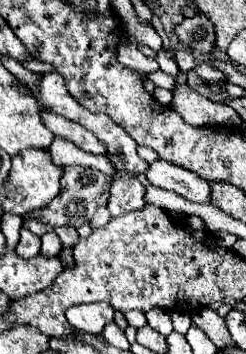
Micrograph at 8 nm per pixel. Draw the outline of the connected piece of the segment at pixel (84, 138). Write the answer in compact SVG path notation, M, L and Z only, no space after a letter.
M41 112L41 116L43 116L43 124L55 136L61 136L61 138L75 142L85 152L107 156L107 148L103 146L103 142L99 142L99 138L95 138L95 134L91 134L87 128L83 128L77 122L71 122L67 118L59 118L57 114L51 114L51 112Z

